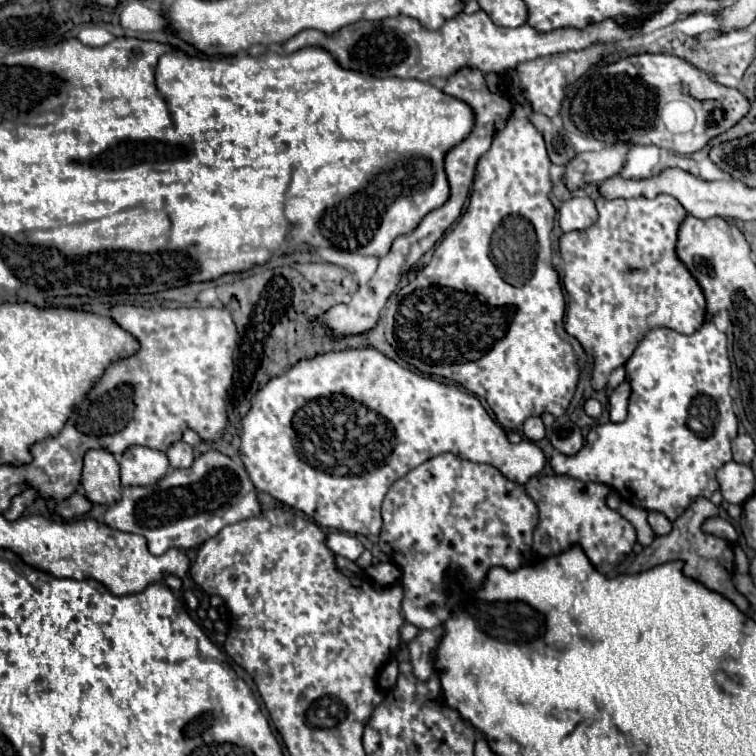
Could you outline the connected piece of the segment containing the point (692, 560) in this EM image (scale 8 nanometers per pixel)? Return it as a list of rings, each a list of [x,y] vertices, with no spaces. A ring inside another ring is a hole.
[[[697,499],[697,501],[693,501],[685,509],[685,513],[673,523],[673,531],[669,535],[655,537],[655,541],[649,547],[645,547],[635,557],[635,561],[631,563],[631,567],[633,567],[635,573],[639,573],[639,571],[647,571],[651,567],[663,565],[667,561],[683,559],[685,561],[685,575],[687,577],[703,583],[711,591],[717,591],[717,593],[725,595],[729,601],[733,601],[745,613],[749,609],[749,601],[739,591],[735,591],[735,585],[731,581],[733,569],[735,569],[735,557],[733,557],[731,545],[725,539],[719,539],[715,535],[709,535],[709,533],[705,533],[701,529],[703,521],[709,519],[709,517],[715,517],[715,515],[719,515],[719,507],[715,507],[709,499]]]

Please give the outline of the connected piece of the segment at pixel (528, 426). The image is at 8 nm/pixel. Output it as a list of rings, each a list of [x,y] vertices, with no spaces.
[[[529,417],[523,423],[523,435],[531,441],[541,441],[545,437],[545,425],[543,425],[541,417]]]

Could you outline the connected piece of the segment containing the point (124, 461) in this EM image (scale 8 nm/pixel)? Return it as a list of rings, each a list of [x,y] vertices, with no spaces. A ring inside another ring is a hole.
[[[129,447],[121,457],[121,485],[153,485],[169,473],[169,459],[163,451],[149,447]]]

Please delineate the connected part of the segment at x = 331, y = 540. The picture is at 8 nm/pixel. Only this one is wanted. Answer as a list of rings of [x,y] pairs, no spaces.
[[[329,533],[327,537],[327,547],[341,557],[347,557],[349,561],[357,561],[363,553],[363,545],[357,537],[345,535],[345,533]]]

